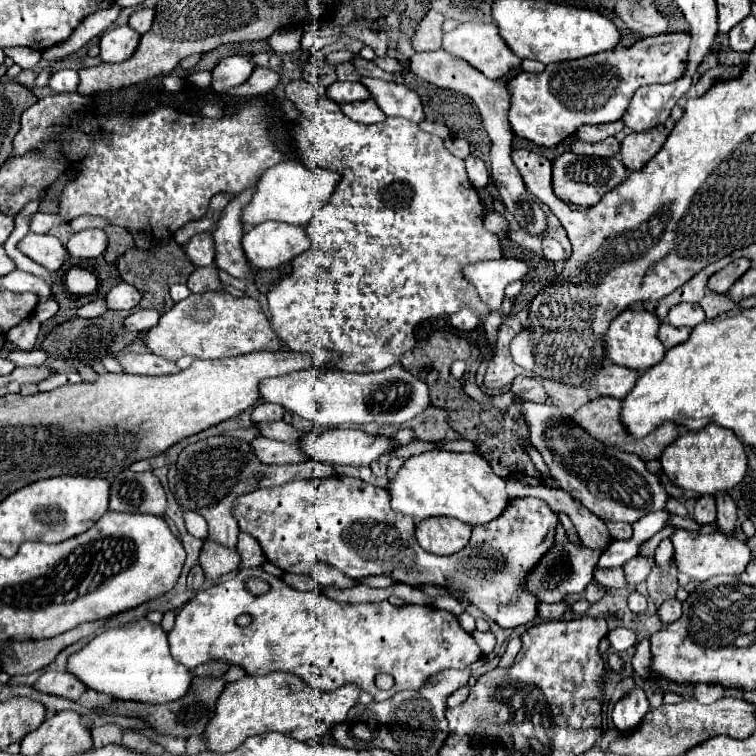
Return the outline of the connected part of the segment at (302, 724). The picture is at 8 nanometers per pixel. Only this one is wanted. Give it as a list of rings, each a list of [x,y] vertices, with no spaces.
[[[274,671],[268,675],[244,675],[242,679],[228,683],[216,703],[216,715],[208,723],[204,737],[208,749],[216,753],[228,753],[240,747],[248,737],[262,733],[282,733],[298,741],[314,741],[330,731],[332,725],[342,723],[348,711],[356,705],[362,689],[354,683],[342,685],[338,691],[320,691],[310,683],[304,683],[294,673]]]

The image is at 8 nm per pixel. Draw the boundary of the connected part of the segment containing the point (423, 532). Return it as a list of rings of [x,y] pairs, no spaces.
[[[428,517],[416,525],[416,539],[420,547],[436,555],[450,555],[460,551],[470,539],[472,525],[452,517]]]

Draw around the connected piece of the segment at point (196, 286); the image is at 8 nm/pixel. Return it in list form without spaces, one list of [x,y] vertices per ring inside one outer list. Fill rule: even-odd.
[[[214,265],[210,267],[196,267],[194,273],[188,277],[188,289],[192,293],[204,293],[204,291],[220,291],[222,283],[218,279],[218,269]]]

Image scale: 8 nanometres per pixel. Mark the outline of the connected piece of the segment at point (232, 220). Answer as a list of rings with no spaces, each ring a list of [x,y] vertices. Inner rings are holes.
[[[256,187],[246,189],[234,197],[220,213],[220,219],[212,229],[212,239],[216,245],[214,263],[232,277],[242,277],[248,269],[248,261],[242,253],[242,209],[250,203],[254,189]]]

